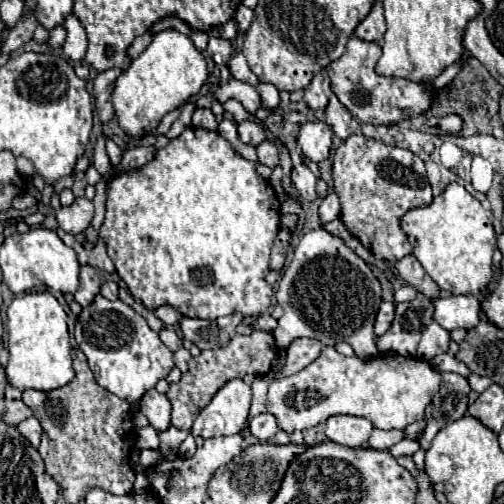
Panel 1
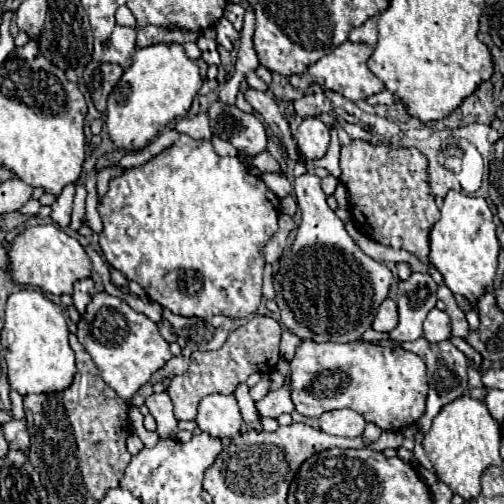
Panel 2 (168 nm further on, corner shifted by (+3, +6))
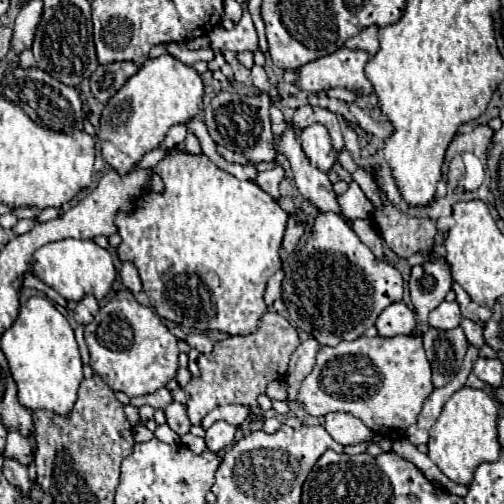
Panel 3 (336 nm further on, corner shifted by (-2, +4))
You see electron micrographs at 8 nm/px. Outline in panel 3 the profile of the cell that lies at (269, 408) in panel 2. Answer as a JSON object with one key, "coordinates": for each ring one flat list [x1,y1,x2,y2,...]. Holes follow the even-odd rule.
{"coordinates":[[310,337,308,341,302,341,298,345,298,349,292,353,290,357,290,367,288,367,288,375,286,375,286,385,288,385,288,399,294,401,298,399,298,389,302,379,312,371,314,363,316,363,316,353,318,353,320,343]]}

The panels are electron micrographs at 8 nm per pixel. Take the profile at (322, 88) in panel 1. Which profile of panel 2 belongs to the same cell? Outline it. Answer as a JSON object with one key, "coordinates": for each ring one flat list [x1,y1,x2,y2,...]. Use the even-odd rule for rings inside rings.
{"coordinates":[[315,91,295,101,295,113,301,117,315,117,319,113,329,113,329,109,331,109,331,103,327,103,327,97,323,91]]}

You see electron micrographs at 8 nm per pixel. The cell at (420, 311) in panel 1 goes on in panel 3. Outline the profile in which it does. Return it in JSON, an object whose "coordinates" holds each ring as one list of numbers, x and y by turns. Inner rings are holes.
{"coordinates":[[440,255,434,261,426,261,422,265,412,267,408,285,410,285,410,297,416,307,416,315,420,323,416,335,420,335,422,331,428,329,428,313,444,301,446,293,452,287,450,263]]}

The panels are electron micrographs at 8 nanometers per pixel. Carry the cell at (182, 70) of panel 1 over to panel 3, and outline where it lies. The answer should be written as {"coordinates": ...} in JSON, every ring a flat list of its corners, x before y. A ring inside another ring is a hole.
{"coordinates":[[172,55,148,59,142,69,130,77,124,87,108,99,98,129,98,147,102,159,118,173,130,173,140,159,156,149,168,129,178,123,188,123,200,109,204,85,196,69,180,63]]}

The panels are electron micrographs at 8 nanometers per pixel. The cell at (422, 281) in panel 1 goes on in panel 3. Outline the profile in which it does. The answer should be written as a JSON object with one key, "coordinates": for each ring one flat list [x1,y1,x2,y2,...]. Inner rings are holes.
{"coordinates":[[462,319,462,327,464,327,464,333,468,337,468,341,474,345,474,347,482,347,484,345,484,335,482,335,482,325,480,323,474,323,470,319]]}

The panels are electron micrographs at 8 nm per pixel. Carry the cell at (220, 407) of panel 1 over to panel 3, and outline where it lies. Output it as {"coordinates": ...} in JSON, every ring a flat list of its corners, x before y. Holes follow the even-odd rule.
{"coordinates":[[216,421,210,429,206,429,206,447,214,453,220,453,222,449,230,447,232,441,234,441,234,435,236,435,236,427,226,423,226,421]]}

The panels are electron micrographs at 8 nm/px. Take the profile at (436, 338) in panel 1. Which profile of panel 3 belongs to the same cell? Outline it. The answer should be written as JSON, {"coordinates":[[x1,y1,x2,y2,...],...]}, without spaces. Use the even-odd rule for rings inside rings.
{"coordinates":[[442,301,434,311,430,311,430,317,428,317,428,323,436,329,454,329,460,325,460,307,456,301,448,303,448,301]]}

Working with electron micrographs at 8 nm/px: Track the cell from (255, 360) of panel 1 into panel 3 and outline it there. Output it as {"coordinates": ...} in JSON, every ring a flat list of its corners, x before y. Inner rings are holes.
{"coordinates":[[276,311,264,313,256,333,246,337,226,337,218,341,208,355,198,357,200,377,192,379,184,393,188,397,188,417,192,425,200,425,202,419,220,405,244,405,250,411,252,421,264,417,264,411,258,405,258,395,266,393,266,385,272,381,284,381,288,371,288,359,292,351,300,345,296,329,288,319]]}

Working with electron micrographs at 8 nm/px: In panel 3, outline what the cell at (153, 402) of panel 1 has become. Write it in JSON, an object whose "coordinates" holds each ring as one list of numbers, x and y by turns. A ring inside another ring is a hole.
{"coordinates":[[170,403,166,409,164,409,164,413,166,413,166,423,170,425,170,429,174,429,180,437,182,435,186,435,188,431,190,431,190,419,188,419,188,415,186,415,186,407,184,405,180,405,180,403]]}

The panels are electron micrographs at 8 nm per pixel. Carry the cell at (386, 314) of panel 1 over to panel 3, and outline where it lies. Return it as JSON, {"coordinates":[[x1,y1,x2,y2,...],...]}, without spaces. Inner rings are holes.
{"coordinates":[[402,301,386,307,376,319,376,329,378,329,380,337,410,335,410,333,414,333,414,327,416,327,414,311,410,307,406,307]]}

